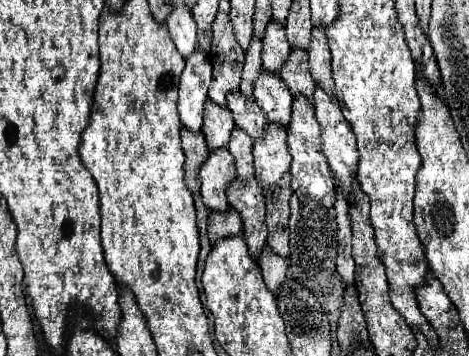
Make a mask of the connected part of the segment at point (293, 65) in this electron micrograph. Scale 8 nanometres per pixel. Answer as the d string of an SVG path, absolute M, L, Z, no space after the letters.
M291 52L291 60L287 60L287 68L283 68L281 76L293 96L305 96L309 104L313 106L313 92L315 92L315 82L311 80L309 74L309 64L307 64L307 52Z

